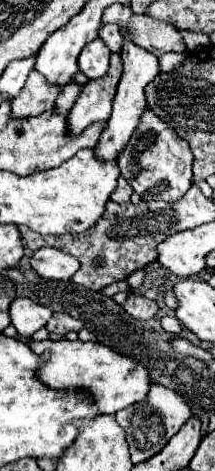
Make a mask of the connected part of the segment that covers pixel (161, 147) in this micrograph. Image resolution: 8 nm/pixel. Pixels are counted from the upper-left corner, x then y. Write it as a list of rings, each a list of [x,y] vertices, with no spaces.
[[[146,107],[136,131],[132,133],[132,139],[128,141],[128,147],[120,153],[118,165],[122,177],[144,201],[162,199],[172,203],[180,199],[192,185],[192,161],[188,141],[180,139],[170,125],[166,125],[150,107]]]

